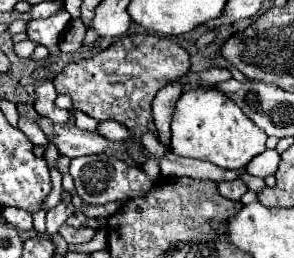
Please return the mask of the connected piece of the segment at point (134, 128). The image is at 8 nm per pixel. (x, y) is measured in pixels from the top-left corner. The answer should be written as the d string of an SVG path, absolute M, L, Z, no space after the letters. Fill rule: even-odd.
M131 34L89 60L67 64L53 78L53 84L57 86L59 94L71 96L73 110L79 110L99 122L115 120L131 132L131 140L141 140L143 134L157 136L151 116L151 102L157 90L187 74L189 64L189 52L179 44L151 34Z

